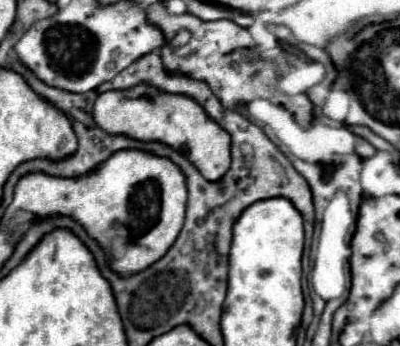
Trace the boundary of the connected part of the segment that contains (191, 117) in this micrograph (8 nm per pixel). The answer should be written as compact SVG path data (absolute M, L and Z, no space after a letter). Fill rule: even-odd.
M135 85L123 91L105 91L93 107L95 123L107 133L129 135L141 141L161 141L173 149L183 149L189 161L203 173L205 179L217 181L225 175L231 163L231 137L217 125L197 101L177 93L161 93L153 85Z

